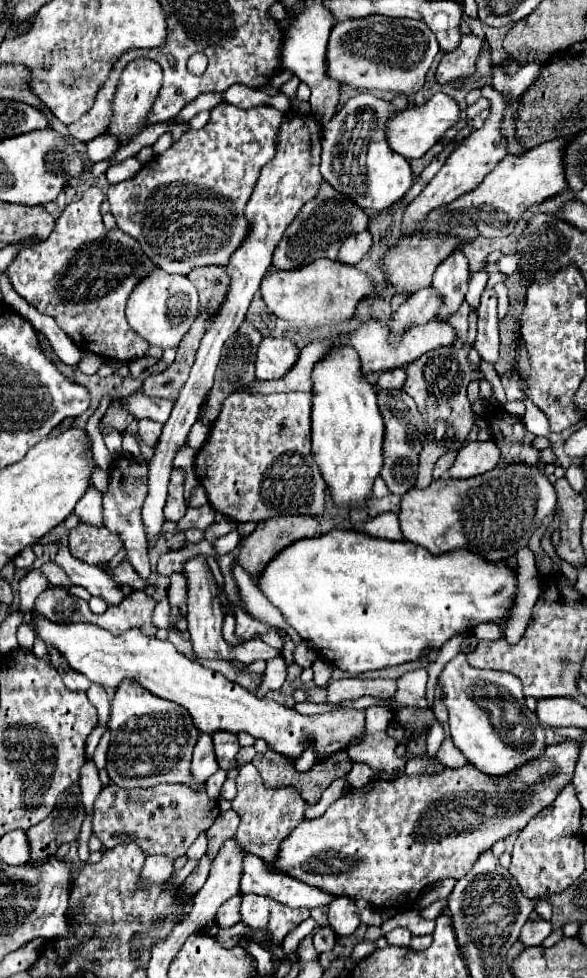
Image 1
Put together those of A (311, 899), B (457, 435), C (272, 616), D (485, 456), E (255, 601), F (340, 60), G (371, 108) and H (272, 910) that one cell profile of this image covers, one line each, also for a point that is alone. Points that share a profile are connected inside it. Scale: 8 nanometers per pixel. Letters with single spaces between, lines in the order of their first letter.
A
B
C E
D
F
G
H

